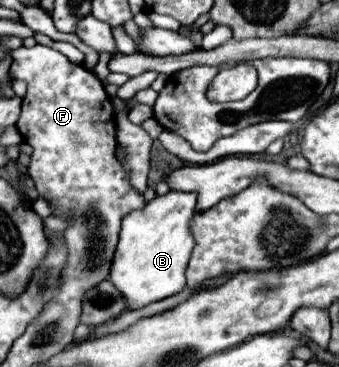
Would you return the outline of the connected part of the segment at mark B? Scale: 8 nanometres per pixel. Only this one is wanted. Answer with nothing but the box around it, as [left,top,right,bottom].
[109,190,197,310]

